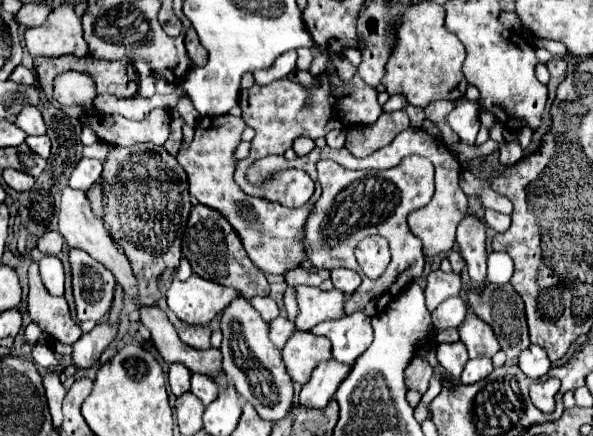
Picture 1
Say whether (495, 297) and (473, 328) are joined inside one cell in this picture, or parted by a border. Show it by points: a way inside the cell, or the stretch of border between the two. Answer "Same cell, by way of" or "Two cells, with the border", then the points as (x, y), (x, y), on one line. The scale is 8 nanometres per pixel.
Two cells, with the border (473, 313), (481, 321), (489, 324), (489, 327), (492, 327), (501, 349)

